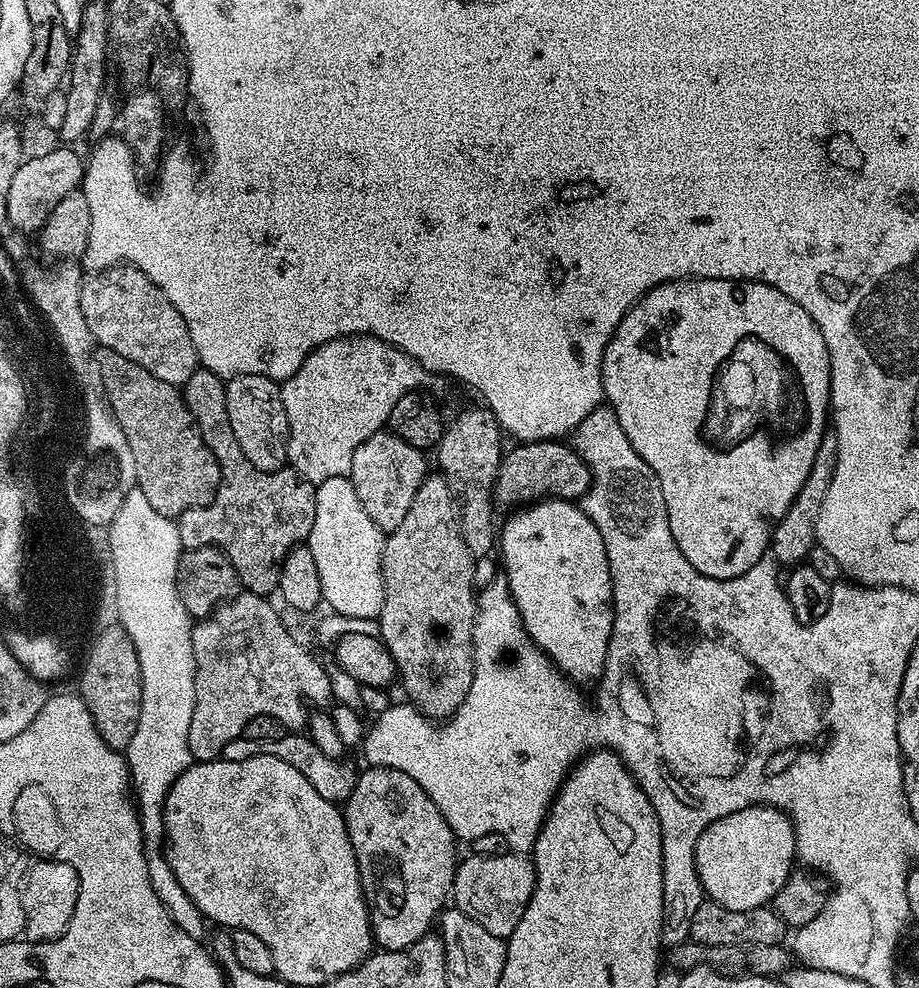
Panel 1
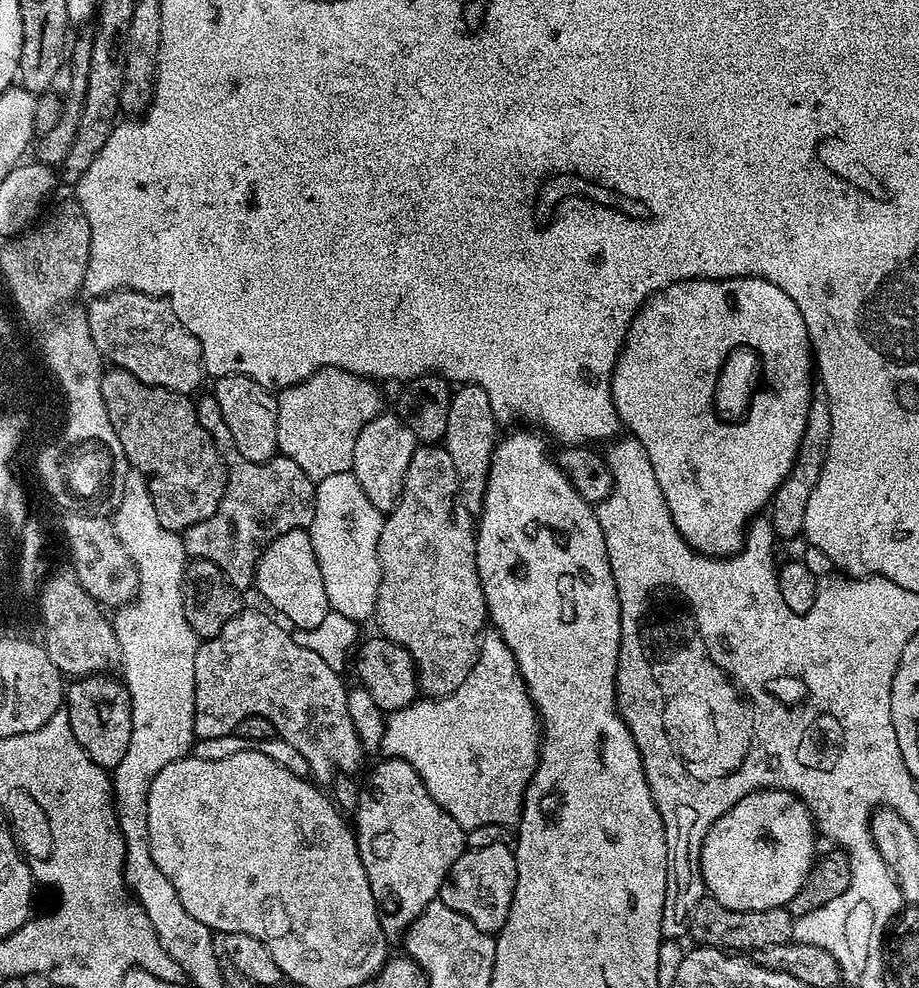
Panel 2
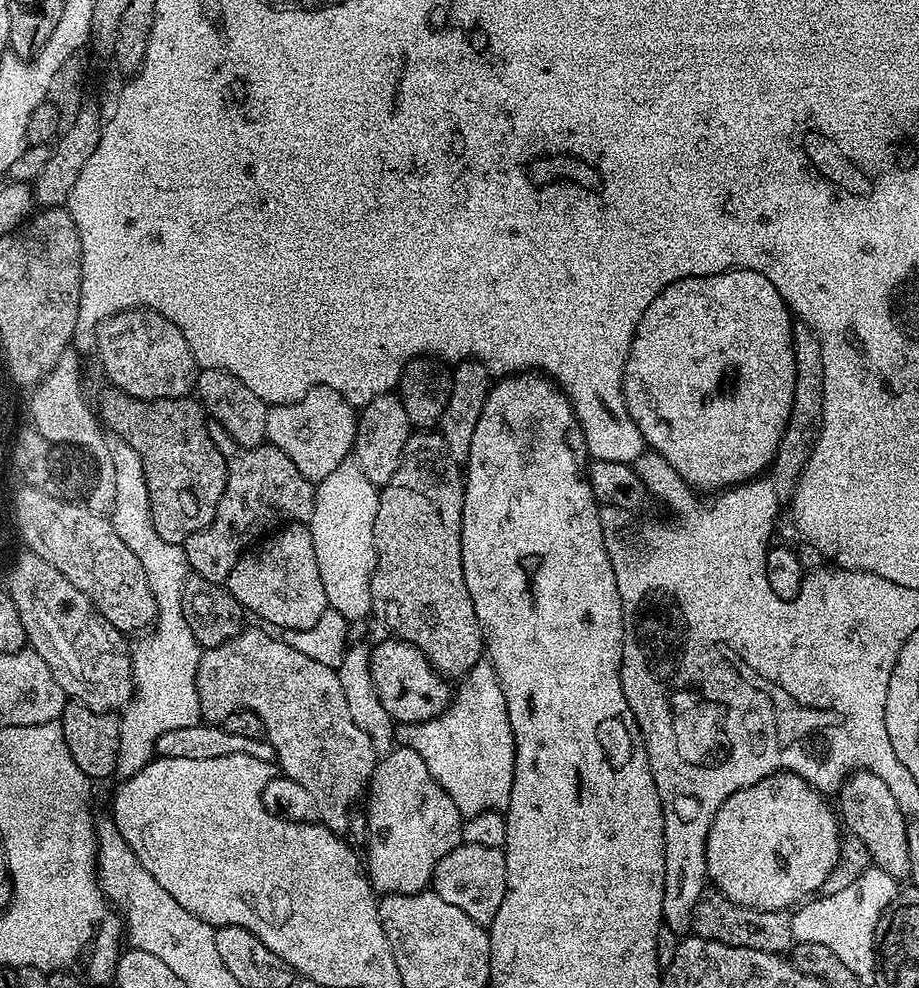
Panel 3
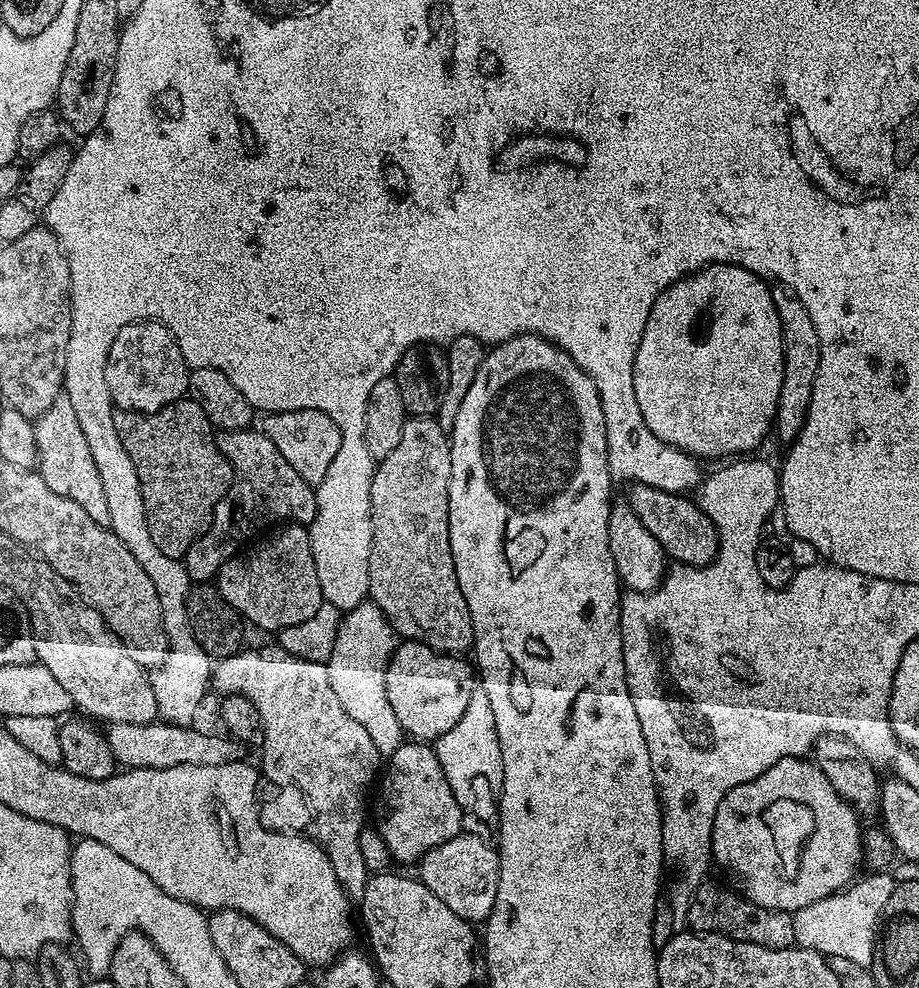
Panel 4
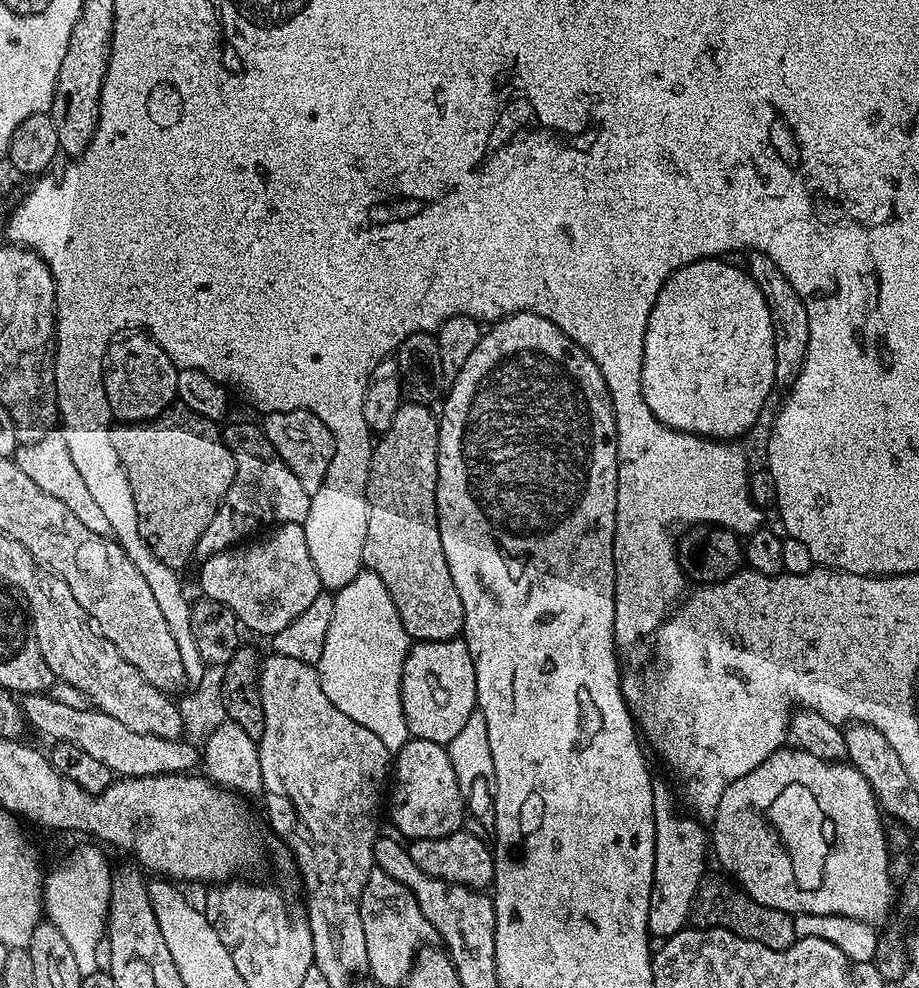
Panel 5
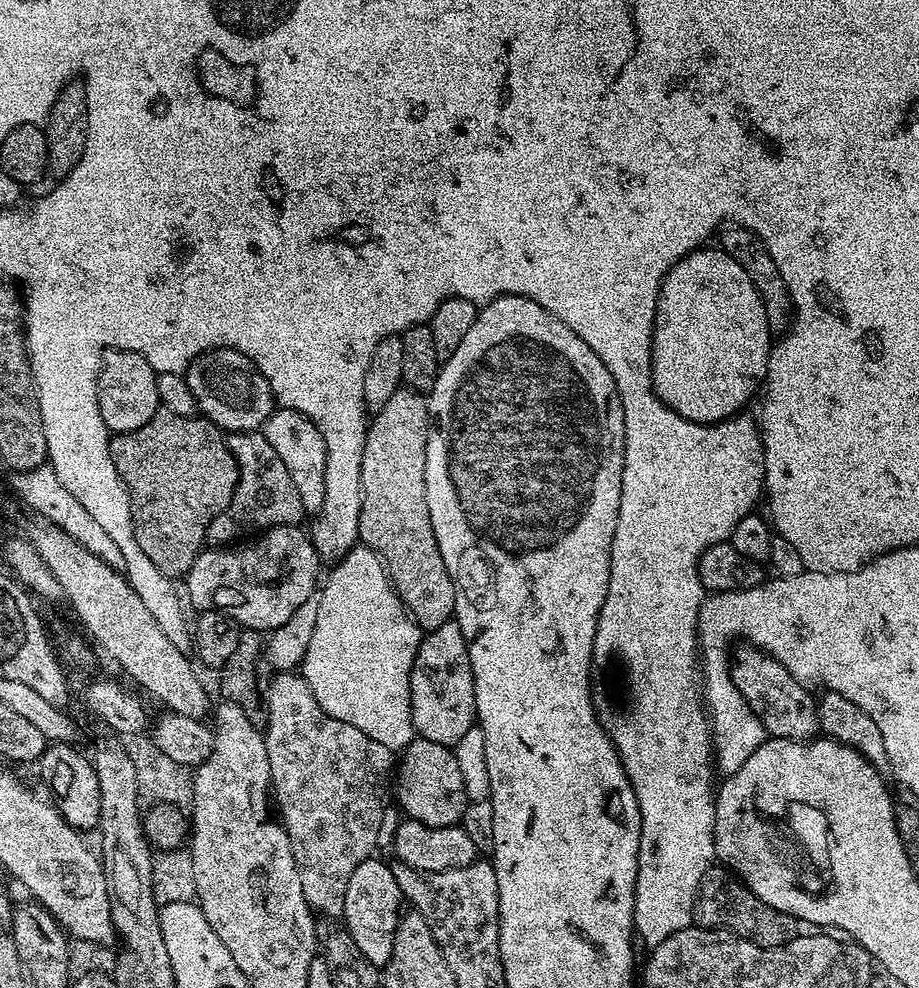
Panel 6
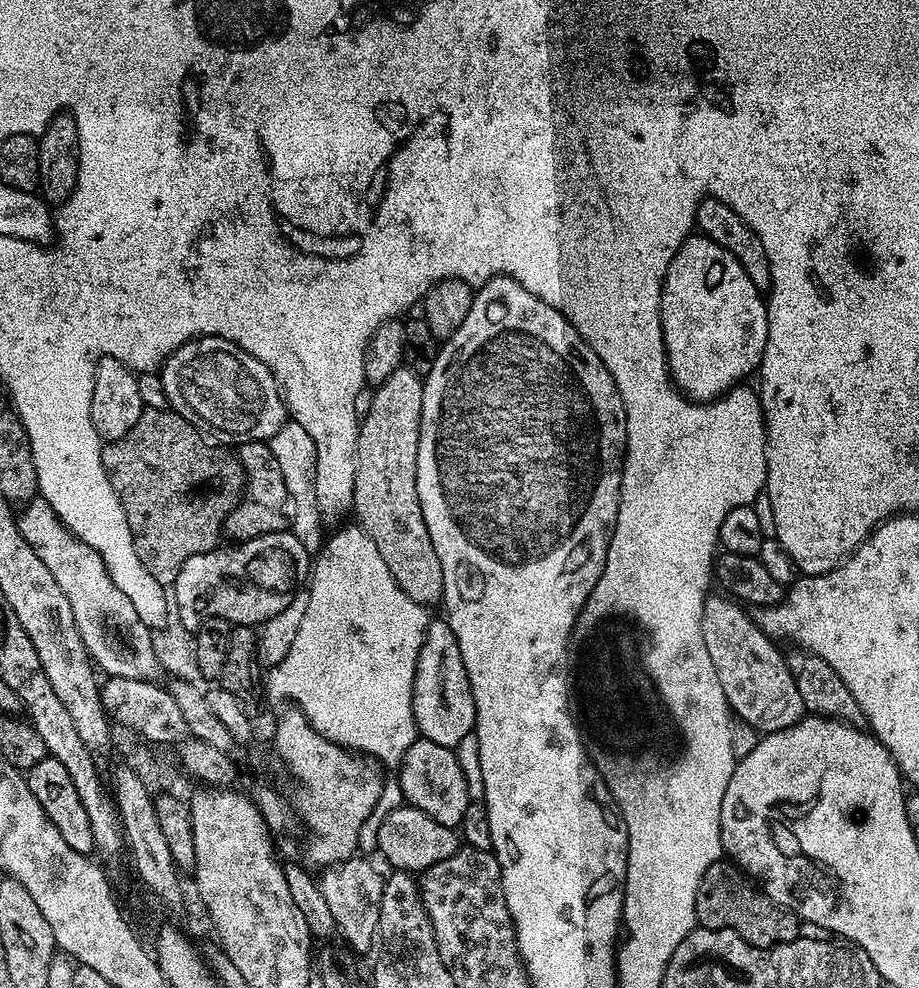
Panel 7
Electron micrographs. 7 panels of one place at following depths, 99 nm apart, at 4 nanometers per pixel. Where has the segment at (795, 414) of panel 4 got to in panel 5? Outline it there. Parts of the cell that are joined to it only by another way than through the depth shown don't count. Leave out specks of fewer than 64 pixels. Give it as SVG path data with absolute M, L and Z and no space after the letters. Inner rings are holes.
M749 251L746 271L750 278L762 290L762 298L766 298L766 306L770 306L770 322L774 326L774 366L776 367L776 383L780 386L791 385L796 374L804 364L808 339L810 338L810 318L806 314L806 306L802 298L798 298L798 290L790 286L790 278L778 270L778 265L766 254Z

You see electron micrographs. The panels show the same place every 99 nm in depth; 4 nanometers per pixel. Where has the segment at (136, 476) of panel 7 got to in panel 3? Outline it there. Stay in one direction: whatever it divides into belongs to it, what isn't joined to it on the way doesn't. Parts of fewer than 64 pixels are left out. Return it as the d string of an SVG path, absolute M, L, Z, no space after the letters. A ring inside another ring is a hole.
M108 386L105 389L105 392L100 396L100 408L98 404L99 419L102 421L103 427L113 437L125 440L130 446L130 450L135 450L138 453L138 458L142 458L142 470L146 474L146 490L150 494L150 518L154 522L154 530L158 530L159 536L166 542L183 545L184 540L190 538L190 534L198 534L203 528L207 528L218 510L218 502L226 490L226 482L228 481L228 467L218 450L218 446L214 446L214 442L210 438L209 421L206 419L206 413L201 408L200 401L191 395L179 396L178 398L162 398L161 400L143 400L126 394L121 388Z

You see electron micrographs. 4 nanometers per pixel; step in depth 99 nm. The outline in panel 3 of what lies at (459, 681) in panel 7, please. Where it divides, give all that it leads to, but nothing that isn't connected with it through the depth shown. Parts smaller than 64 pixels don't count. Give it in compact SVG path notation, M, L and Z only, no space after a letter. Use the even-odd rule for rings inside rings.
M387 638L381 644L372 644L368 657L370 658L370 680L373 682L374 690L382 702L383 709L397 725L407 726L409 724L421 724L427 720L433 720L436 716L441 716L448 701L452 699L454 692L450 687L449 681L441 676L431 662L422 654L422 650L418 650L410 642L405 640L397 640L395 638Z

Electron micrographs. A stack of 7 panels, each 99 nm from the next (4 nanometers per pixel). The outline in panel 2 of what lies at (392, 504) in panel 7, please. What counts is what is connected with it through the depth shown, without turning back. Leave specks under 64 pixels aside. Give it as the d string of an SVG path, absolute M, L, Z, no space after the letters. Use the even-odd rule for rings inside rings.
M421 443L414 450L414 458L410 458L410 470L406 470L406 478L402 486L400 500L392 508L391 512L384 516L382 534L378 538L378 558L380 559L380 585L378 586L378 602L376 603L376 614L374 624L377 624L379 635L387 640L393 640L398 646L402 646L412 655L412 661L416 667L416 682L419 691L428 698L439 698L449 696L470 674L474 662L480 653L480 638L486 628L486 617L488 607L484 605L482 594L482 582L478 578L476 569L476 529L474 527L474 516L466 510L463 500L460 499L460 483L458 474L454 470L454 458L450 458L447 448L440 444Z

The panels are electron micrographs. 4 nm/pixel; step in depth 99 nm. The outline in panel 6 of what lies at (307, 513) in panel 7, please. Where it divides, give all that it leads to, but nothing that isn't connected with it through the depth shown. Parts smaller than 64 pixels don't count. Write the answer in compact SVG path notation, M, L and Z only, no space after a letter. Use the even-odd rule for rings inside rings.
M277 407L266 418L262 431L266 442L274 446L274 451L278 453L278 458L282 458L282 463L286 465L286 470L290 474L290 479L294 482L294 490L298 490L298 498L302 498L302 506L305 513L315 514L322 510L322 502L326 498L326 442L310 422L301 412L295 412L292 408Z

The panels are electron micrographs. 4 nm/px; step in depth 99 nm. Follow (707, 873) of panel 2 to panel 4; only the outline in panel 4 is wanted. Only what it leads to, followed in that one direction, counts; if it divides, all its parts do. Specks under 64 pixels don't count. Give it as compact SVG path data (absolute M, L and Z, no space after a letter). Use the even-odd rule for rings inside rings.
M782 758L782 762L774 762L774 766L758 774L758 778L734 786L734 790L718 802L712 831L712 859L728 871L727 879L750 902L795 914L822 898L836 895L857 879L856 867L860 868L862 864L859 819L856 809L840 797L834 786L830 786L830 778L826 778L811 759Z

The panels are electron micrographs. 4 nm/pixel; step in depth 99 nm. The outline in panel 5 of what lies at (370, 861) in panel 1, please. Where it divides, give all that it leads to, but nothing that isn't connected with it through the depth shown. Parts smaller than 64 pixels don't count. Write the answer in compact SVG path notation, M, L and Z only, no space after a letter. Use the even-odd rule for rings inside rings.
M409 738L395 753L390 780L386 808L388 804L388 816L397 828L395 831L405 841L442 838L463 829L466 796L460 791L458 774L454 774L454 766L445 745Z

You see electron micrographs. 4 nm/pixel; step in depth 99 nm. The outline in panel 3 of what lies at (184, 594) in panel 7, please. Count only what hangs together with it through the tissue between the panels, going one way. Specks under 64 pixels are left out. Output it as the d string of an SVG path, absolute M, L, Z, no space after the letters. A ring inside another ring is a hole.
M285 524L275 529L271 534L265 535L259 543L249 548L248 551L240 557L239 562L234 566L234 570L230 570L230 574L226 581L226 587L228 593L231 594L242 607L244 607L245 613L252 615L253 612L258 619L265 620L265 622L260 622L263 622L265 625L273 624L273 626L268 626L271 626L273 629L277 628L276 630L283 630L286 628L289 628L290 630L306 630L310 626L314 626L314 622L318 622L318 618L322 618L324 612L329 611L326 590L322 590L322 574L318 574L318 558L314 558L314 538L312 537L311 527L309 527L308 524Z

